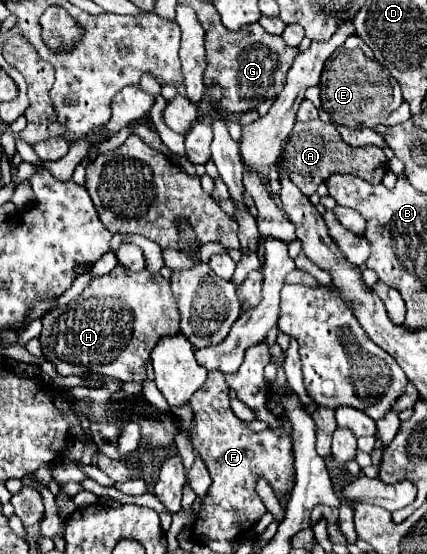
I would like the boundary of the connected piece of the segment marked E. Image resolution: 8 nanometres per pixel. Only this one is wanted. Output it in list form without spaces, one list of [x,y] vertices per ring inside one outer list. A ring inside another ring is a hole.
[[[349,37],[341,51],[327,59],[321,77],[321,109],[327,117],[349,129],[375,129],[403,103],[399,83],[391,73],[367,53],[367,45],[359,37]]]

